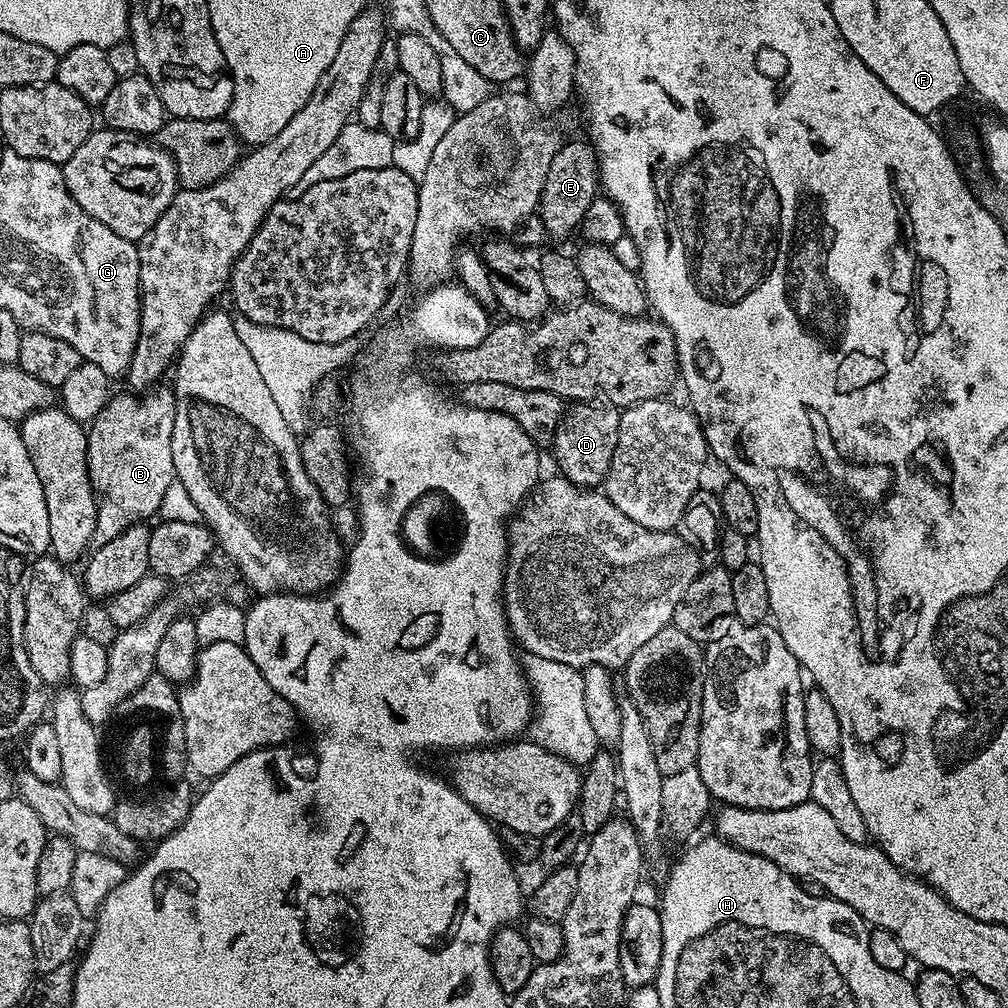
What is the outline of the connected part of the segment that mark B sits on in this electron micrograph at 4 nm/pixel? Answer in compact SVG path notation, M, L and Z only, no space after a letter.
M156 386L151 390L145 391L143 394L137 395L140 396L135 400L132 396L120 396L120 394L113 395L112 399L109 400L108 404L101 410L101 412L96 416L96 419L91 421L90 427L87 429L88 434L88 477L90 478L90 482L92 483L92 493L96 496L96 529L94 530L94 534L92 535L92 544L99 546L105 544L106 542L110 542L110 538L118 538L118 534L122 534L122 530L126 530L132 524L139 524L141 522L151 521L151 516L154 517L159 513L160 507L162 506L162 498L166 495L166 490L170 490L170 486L176 480L176 471L174 470L174 450L172 449L172 435L174 434L174 414L176 413L176 394L175 391L171 387L168 388L160 388L164 386Z

